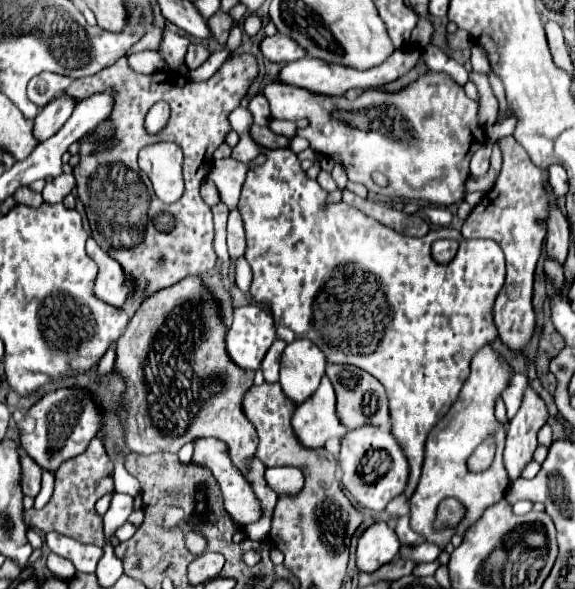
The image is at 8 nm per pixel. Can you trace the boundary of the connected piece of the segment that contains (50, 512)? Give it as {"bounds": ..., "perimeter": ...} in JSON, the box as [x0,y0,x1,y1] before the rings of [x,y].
{"bounds":[24,439,114,547],"perimeter":[[[92,439],[90,447],[82,455],[64,461],[64,465],[56,471],[56,487],[54,487],[54,493],[52,493],[48,505],[42,509],[24,511],[24,521],[30,527],[42,529],[44,533],[56,531],[56,533],[72,537],[80,543],[90,543],[90,545],[102,547],[104,545],[102,517],[96,513],[94,503],[102,495],[106,495],[114,489],[112,473],[114,473],[114,465],[112,465],[108,453],[104,451],[102,441]]]}

